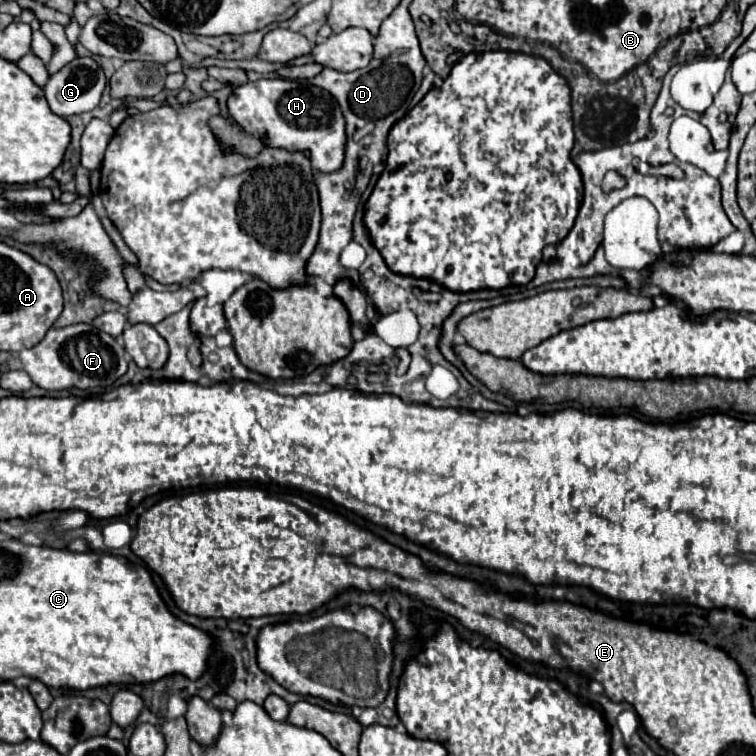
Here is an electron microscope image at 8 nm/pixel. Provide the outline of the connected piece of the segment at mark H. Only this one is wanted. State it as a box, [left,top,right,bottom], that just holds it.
[227,78,345,172]

